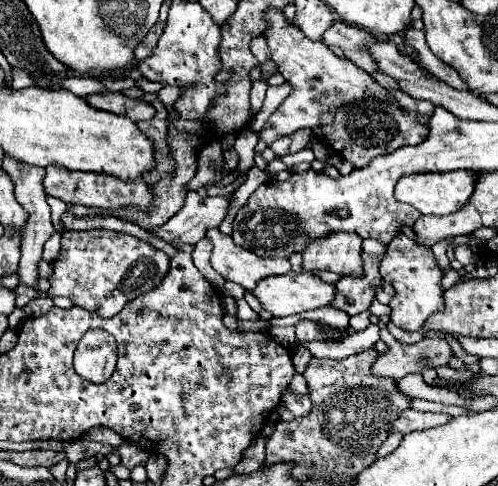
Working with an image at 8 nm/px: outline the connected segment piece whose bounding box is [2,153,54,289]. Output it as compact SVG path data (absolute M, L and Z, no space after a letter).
M4 153L2 169L10 175L10 179L12 179L14 187L16 187L14 189L16 191L16 201L28 213L28 225L26 225L26 231L22 231L22 245L20 245L22 255L20 255L20 265L18 265L18 281L20 281L20 285L28 285L28 287L36 289L36 283L38 283L38 261L42 259L44 243L54 233L54 223L50 219L50 205L46 203L46 193L42 191L42 175L46 175L46 173L44 173L44 167L22 163L20 159L14 159L8 153Z

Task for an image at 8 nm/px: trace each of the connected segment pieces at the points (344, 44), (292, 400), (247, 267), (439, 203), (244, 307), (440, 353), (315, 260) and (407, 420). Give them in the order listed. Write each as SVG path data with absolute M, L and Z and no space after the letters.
M334 21L322 35L322 41L328 45L328 47L340 47L344 57L350 59L354 65L358 65L360 69L368 71L368 73L374 73L378 71L374 67L374 61L370 59L368 55L368 49L366 45L370 41L374 41L374 37L368 33L368 31L362 31L362 29L356 29L356 27L350 27L346 25L344 21Z
M288 391L282 395L286 407L292 411L294 417L306 417L312 411L312 401L308 397L294 397Z
M216 227L206 231L206 239L214 245L212 267L232 283L242 285L252 291L256 283L270 275L284 275L290 271L288 259L276 257L258 257L252 251L238 247L230 235L220 233Z
M450 171L450 173L418 173L404 175L396 183L396 199L410 203L422 215L448 215L458 211L474 191L474 171Z
M244 299L236 300L237 317L242 320L258 319L259 315L253 311Z
M386 327L380 329L380 337L386 341L388 351L372 363L370 373L374 377L398 381L408 373L424 373L426 369L448 365L452 355L452 349L444 339L422 339L418 343L406 345L396 341Z
M334 233L328 235L326 239L318 241L318 243L310 243L310 247L306 247L306 251L302 253L302 271L312 273L312 271L332 271L336 275L356 275L362 277L364 269L362 269L362 239L358 235L350 235L350 233Z
M406 409L394 423L390 423L388 433L408 435L412 431L424 431L424 429L444 425L444 423L448 423L448 419L450 419L450 415L446 415L446 413L422 413L422 411Z

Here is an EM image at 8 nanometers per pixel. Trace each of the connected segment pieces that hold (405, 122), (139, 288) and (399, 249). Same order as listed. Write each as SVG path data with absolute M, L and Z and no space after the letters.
M388 89L390 99L378 99L378 97L362 97L356 103L340 105L334 107L332 113L332 123L320 125L322 131L322 141L330 145L330 149L338 155L344 155L346 161L354 163L356 167L368 165L374 157L392 153L404 145L418 145L426 139L428 135L428 125L420 121L424 117L426 121L434 113L432 103L428 101L418 101L412 99L410 95L398 91L398 89Z
M106 229L64 231L60 259L54 263L54 275L50 277L50 288L47 294L49 297L56 297L56 295L68 297L74 305L86 311L96 311L98 315L114 317L116 313L122 311L122 307L128 301L132 301L140 293L146 293L158 287L160 281L168 275L168 271L170 271L170 257L164 251L152 247L148 241L142 241L138 237L116 233L116 231L106 231Z
M398 235L386 247L386 253L380 261L380 275L390 283L396 295L390 301L390 321L404 331L422 331L426 319L438 311L444 311L444 289L440 285L444 271L440 269L430 247L418 245L406 235Z

